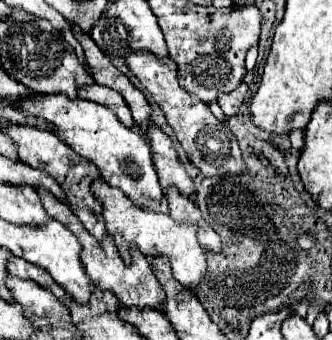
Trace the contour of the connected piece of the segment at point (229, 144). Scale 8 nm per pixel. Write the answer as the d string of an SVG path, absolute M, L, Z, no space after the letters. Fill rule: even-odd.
M134 51L126 57L126 67L140 79L142 87L148 89L148 93L154 97L154 101L160 105L168 125L172 127L178 143L186 151L186 157L206 175L206 177L218 177L226 173L242 173L244 171L244 161L242 153L238 147L236 137L230 133L224 121L216 119L212 111L196 99L196 95L188 93L182 85L178 85L176 77L176 63L166 57L158 59L150 51Z

